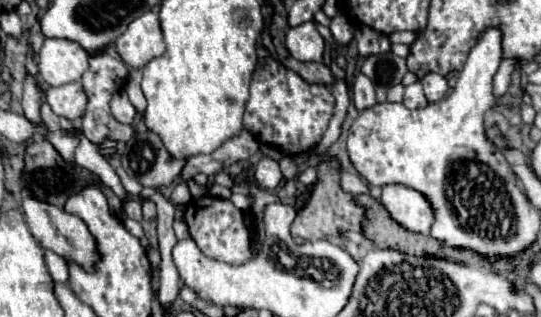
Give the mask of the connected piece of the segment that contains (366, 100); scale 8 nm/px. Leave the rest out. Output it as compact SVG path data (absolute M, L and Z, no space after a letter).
M363 72L357 74L357 78L355 78L355 84L353 84L353 102L355 102L357 110L365 110L365 108L371 108L371 106L377 104L373 82Z

